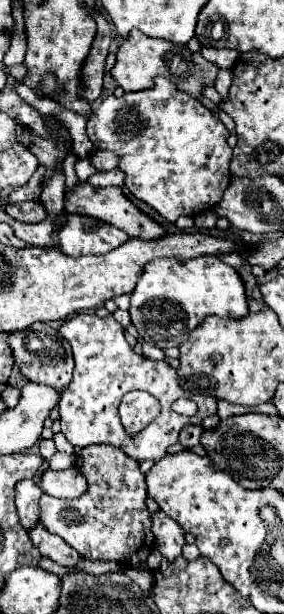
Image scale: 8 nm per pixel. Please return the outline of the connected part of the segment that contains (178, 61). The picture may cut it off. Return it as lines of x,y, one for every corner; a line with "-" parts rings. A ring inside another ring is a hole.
137,28
130,31
125,42
119,46
115,56
117,56
117,62
109,74
117,82
117,86
121,86
125,92
151,88
155,76
165,76
177,88
181,88
189,96
197,98
197,96
201,96
201,88
213,84
215,76
219,72
219,68
215,64
207,62
201,54
193,54
193,52
189,54
187,46
177,46
169,40
149,38
149,36
141,34

